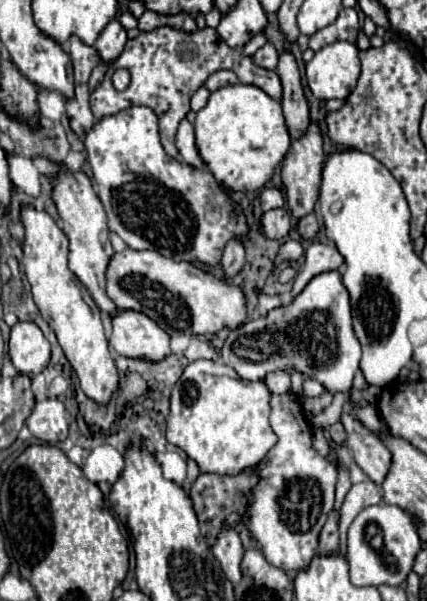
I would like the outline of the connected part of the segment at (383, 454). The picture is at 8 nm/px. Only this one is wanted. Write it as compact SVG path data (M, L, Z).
M345 412L341 416L341 424L347 432L347 446L353 452L353 460L375 484L381 484L389 470L391 452L383 446L379 436L367 430L361 422L355 422L351 414Z

